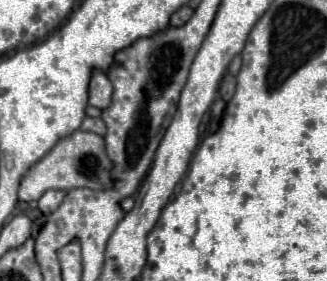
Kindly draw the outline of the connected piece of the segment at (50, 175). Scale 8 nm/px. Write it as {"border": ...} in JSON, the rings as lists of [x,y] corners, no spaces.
{"border":[[[77,130],[71,136],[59,140],[47,156],[43,156],[37,164],[33,164],[27,170],[27,174],[21,178],[17,196],[21,202],[33,202],[33,200],[39,200],[47,190],[71,190],[71,188],[101,190],[101,188],[109,188],[113,184],[109,170],[111,170],[111,160],[105,154],[103,138],[93,132]]]}

